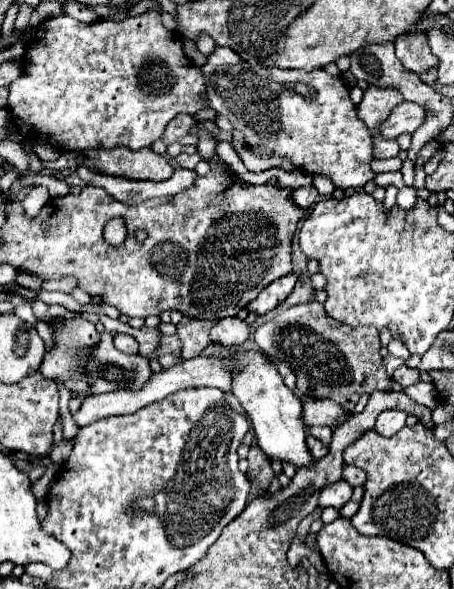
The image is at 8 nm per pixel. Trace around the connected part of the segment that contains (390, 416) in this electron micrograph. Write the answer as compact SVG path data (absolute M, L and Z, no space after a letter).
M386 410L376 418L374 430L382 436L394 436L398 430L402 430L406 426L406 412L400 410Z

